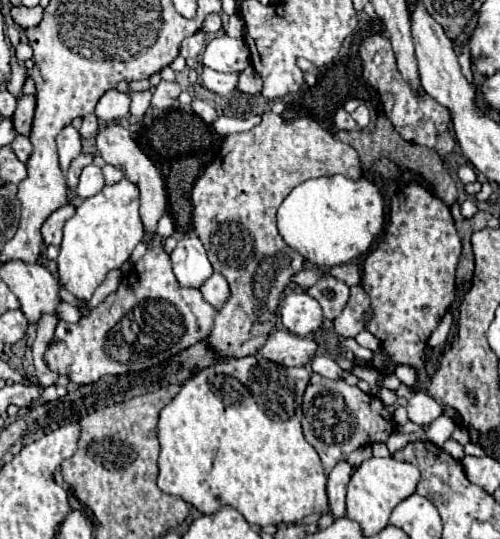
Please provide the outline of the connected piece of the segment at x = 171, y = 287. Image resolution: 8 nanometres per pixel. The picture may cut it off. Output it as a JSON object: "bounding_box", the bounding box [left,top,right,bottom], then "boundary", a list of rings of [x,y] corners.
{"bounding_box":[45,246,215,386],"boundary":[[[153,246],[147,250],[147,254],[135,264],[133,272],[123,276],[119,288],[109,294],[89,316],[83,316],[77,324],[69,324],[59,320],[55,338],[59,344],[53,344],[45,352],[45,360],[51,370],[57,374],[69,376],[69,380],[77,386],[93,384],[103,376],[109,374],[125,374],[131,370],[145,370],[155,364],[161,364],[163,360],[175,356],[177,352],[205,340],[209,332],[213,330],[213,318],[215,308],[205,302],[199,290],[195,288],[181,288],[177,284],[177,278],[171,270],[169,254],[163,252],[163,246]]]}

